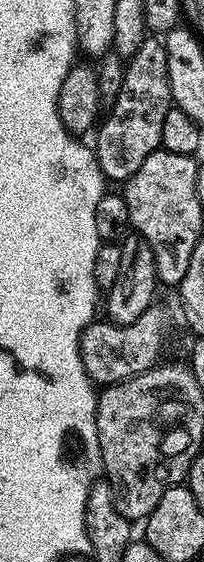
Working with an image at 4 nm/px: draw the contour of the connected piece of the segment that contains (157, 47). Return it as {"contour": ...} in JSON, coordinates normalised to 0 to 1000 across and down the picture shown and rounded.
{"contour":[[[716,66],[701,80],[681,80],[681,87],[627,100],[593,157],[539,189],[554,192],[534,206],[525,198],[466,233],[471,283],[520,320],[637,319],[662,301],[681,301],[681,294],[701,294],[701,286],[721,286],[721,279],[740,279],[740,272],[789,262],[799,215],[819,210],[843,180],[809,78],[784,68]]]}

